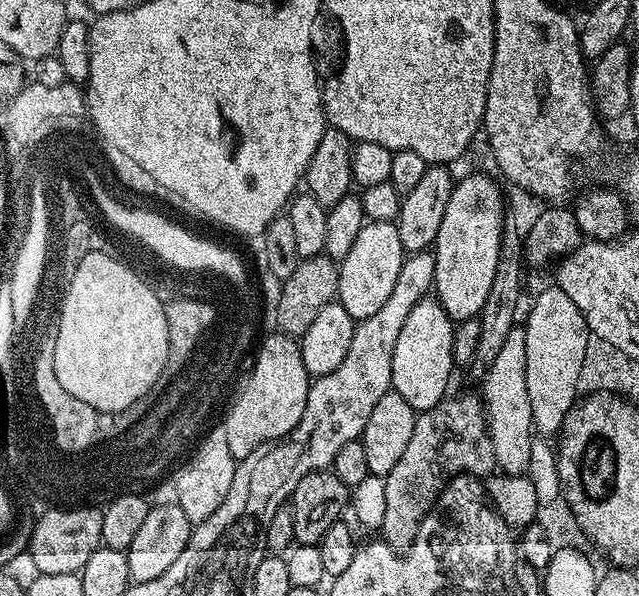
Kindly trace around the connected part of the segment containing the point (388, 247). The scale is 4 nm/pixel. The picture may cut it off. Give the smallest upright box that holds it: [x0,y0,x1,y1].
[336,222,407,320]

